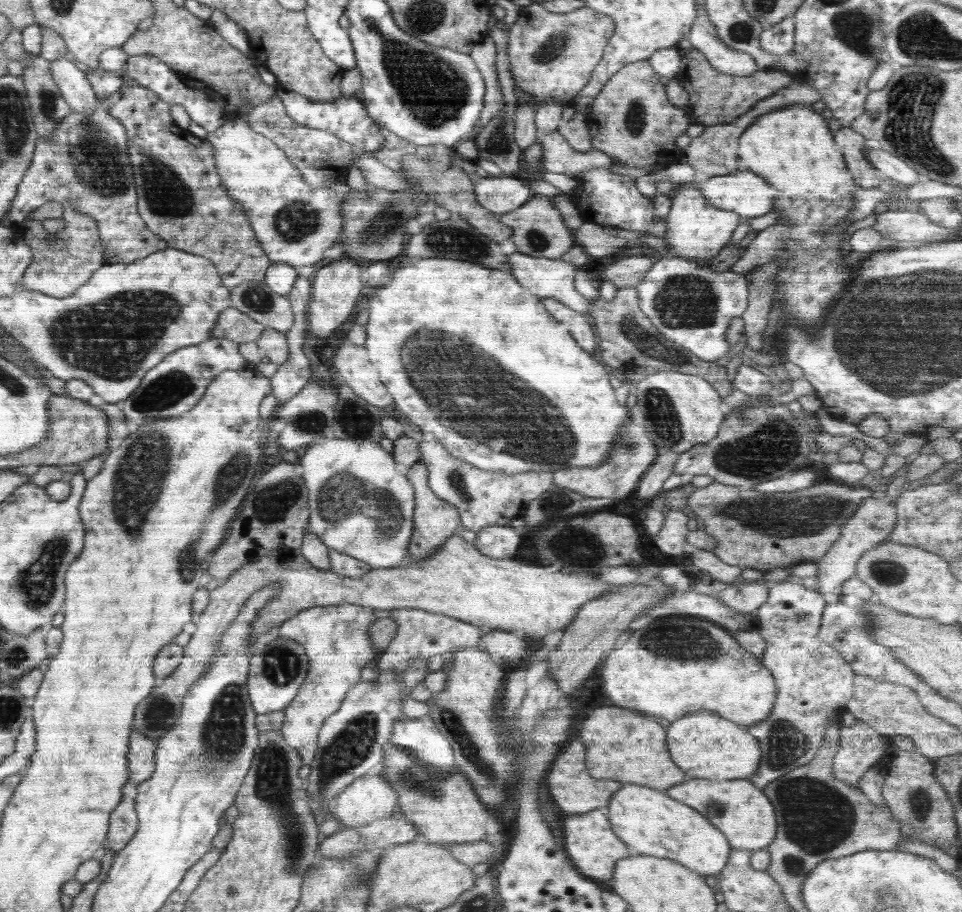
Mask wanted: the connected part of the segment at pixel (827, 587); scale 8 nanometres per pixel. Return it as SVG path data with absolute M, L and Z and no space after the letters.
M868 497L860 502L857 509L846 520L845 525L842 525L842 534L838 541L834 541L828 552L817 560L818 571L811 583L824 596L826 604L834 604L839 601L841 586L855 575L858 559L862 554L888 538L888 534L894 530L896 519L895 505L887 499Z

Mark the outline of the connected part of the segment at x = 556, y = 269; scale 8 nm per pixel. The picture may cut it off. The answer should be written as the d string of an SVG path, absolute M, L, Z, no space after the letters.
M514 252L508 256L508 265L512 267L510 273L512 277L524 288L530 290L537 297L553 298L565 304L567 308L574 310L580 314L591 314L592 300L584 298L574 289L574 278L576 278L577 267L562 260L548 260L542 257L530 257L520 252Z

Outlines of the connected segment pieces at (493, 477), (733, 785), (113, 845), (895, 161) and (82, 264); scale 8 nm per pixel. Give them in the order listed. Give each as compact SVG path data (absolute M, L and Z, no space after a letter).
M430 438L419 443L419 451L419 462L428 468L430 488L457 508L462 527L474 533L484 527L508 526L510 519L522 515L529 502L553 485L552 471L506 474L502 471L482 470L452 456L442 444Z
M687 779L664 793L677 802L688 804L702 814L710 824L724 833L732 849L757 851L766 849L774 840L777 820L774 806L763 791L754 787L749 779Z
M126 796L126 799L113 810L109 821L109 832L104 845L109 851L114 851L116 854L119 850L124 849L137 834L139 816L136 800Z
M864 148L863 153L866 160L878 171L883 172L884 176L896 186L905 186L923 180L909 164L885 150Z
M70 201L63 202L65 228L56 233L49 233L41 220L26 219L21 225L24 242L34 252L33 265L24 275L24 288L44 294L64 298L76 293L90 278L105 266L104 250L99 237L96 221L87 214L81 213Z

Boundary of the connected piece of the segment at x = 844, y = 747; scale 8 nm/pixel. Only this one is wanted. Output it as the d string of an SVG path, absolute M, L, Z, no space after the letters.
M864 722L839 728L840 748L834 756L833 776L850 787L858 788L860 777L880 765L888 744L878 732Z

